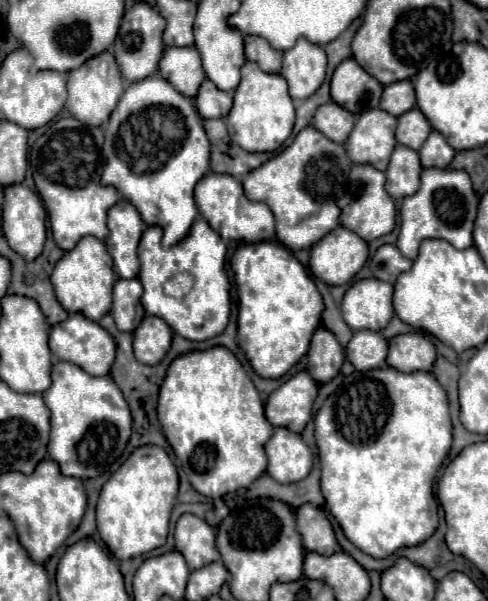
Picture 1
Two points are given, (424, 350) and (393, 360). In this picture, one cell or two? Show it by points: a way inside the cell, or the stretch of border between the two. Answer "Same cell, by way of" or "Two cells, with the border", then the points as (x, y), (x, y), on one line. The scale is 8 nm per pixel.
Same cell, by way of (420, 350), (412, 355)

